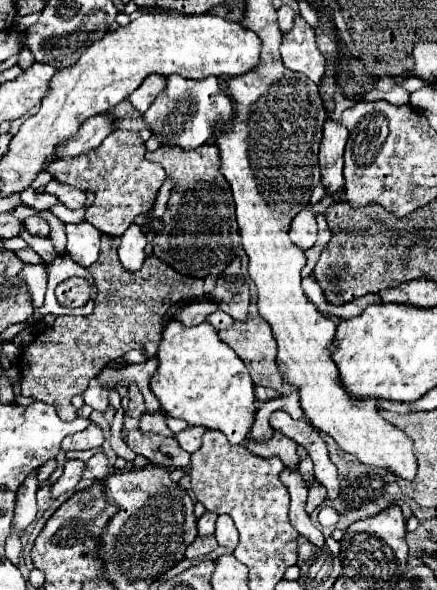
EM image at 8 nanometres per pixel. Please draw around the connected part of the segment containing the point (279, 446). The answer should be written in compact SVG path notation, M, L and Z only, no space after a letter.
M274 435L266 443L248 443L246 441L246 447L258 457L278 457L288 469L296 469L298 461L300 461L296 455L298 445L286 435Z

